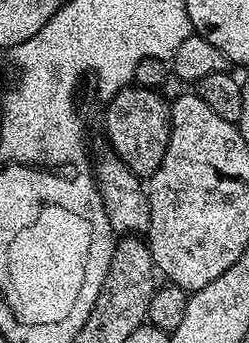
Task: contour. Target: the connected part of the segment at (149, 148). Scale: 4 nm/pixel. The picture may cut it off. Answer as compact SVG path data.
M130 83L107 102L108 110L104 113L107 144L119 155L122 163L126 163L126 167L130 167L130 171L134 171L134 175L141 179L151 179L162 163L162 155L166 155L172 110L169 98L164 98L164 95L163 92Z

